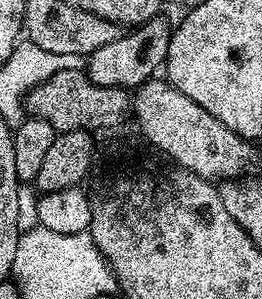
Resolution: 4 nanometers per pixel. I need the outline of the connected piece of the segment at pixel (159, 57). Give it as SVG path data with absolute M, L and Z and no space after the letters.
M157 17L146 21L140 27L125 30L110 45L102 45L102 49L94 49L92 55L86 59L86 73L94 85L110 85L111 87L123 87L135 89L147 83L157 74L156 71L168 62L168 50L170 49L170 37L174 27L167 23L164 17Z

